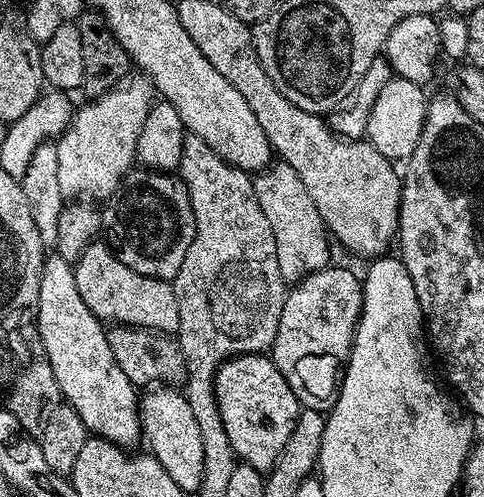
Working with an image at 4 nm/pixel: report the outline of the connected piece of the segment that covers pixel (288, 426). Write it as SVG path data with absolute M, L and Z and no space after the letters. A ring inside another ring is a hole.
M245 353L229 357L214 376L214 398L235 458L256 467L263 475L269 474L280 459L300 412L296 395L292 395L292 387L288 387L288 379L280 375L269 356Z

